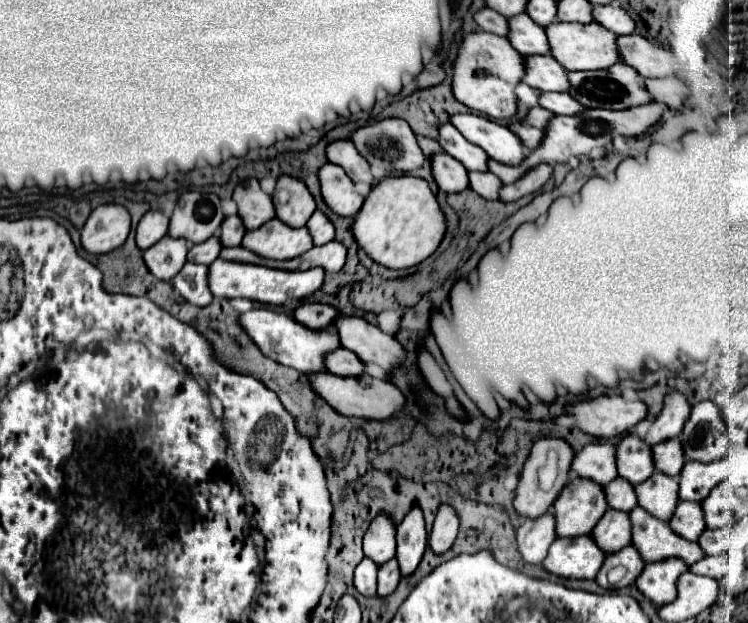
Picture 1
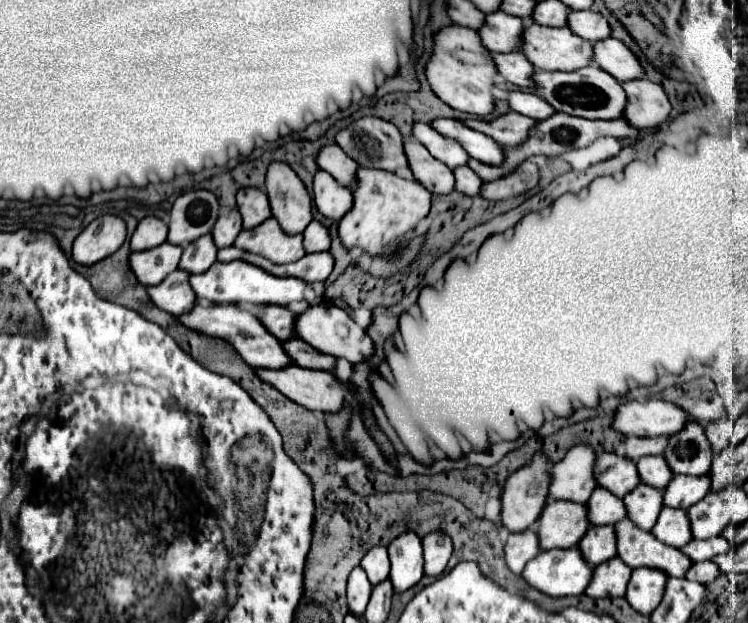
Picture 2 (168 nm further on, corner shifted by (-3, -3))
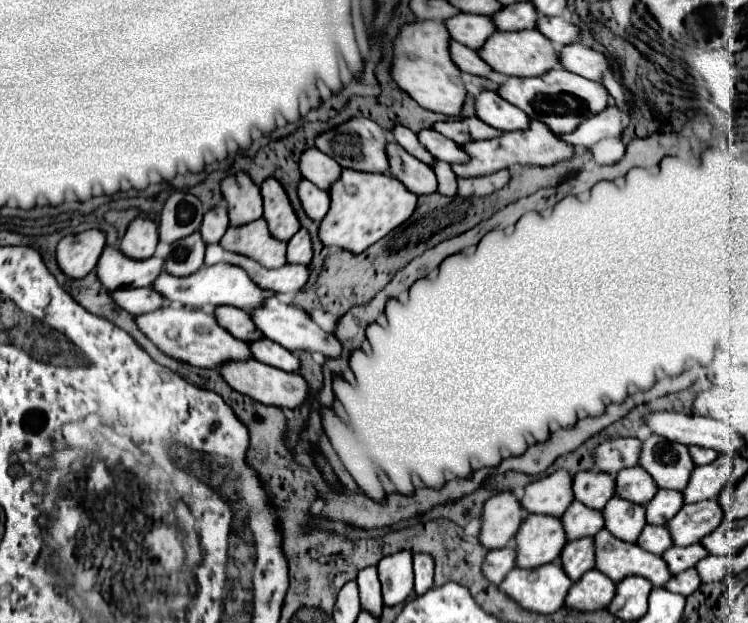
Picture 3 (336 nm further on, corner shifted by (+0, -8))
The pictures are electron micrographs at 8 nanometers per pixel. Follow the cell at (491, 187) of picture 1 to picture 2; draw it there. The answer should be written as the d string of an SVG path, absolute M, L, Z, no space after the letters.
M466 165L456 167L452 173L454 173L454 179L456 179L456 185L454 185L456 191L460 191L464 195L478 195L482 181L480 181L478 175L474 175L474 171L470 171L470 167L466 167Z

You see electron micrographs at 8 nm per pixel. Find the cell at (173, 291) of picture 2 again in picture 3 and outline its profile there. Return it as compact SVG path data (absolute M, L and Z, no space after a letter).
M133 288L133 290L115 290L111 292L113 300L133 316L155 312L163 308L165 298L153 288Z

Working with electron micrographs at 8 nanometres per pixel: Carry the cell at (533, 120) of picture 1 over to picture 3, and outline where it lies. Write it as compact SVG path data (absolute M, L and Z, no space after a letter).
M461 118L461 120L451 120L451 122L437 122L433 126L437 132L445 134L447 138L455 140L457 144L469 144L473 140L491 140L499 134L503 134L501 130L485 124L479 118Z

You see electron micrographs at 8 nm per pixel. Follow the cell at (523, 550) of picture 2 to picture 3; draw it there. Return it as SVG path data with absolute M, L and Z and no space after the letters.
M511 546L489 550L489 554L485 558L485 566L483 566L485 576L493 584L501 584L503 578L507 576L507 572L511 572L515 568L515 558L517 558L517 552Z

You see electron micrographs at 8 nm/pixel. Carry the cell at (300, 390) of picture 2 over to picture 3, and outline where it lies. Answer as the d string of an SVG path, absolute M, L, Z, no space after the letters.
M251 360L247 364L225 364L221 370L221 376L225 376L227 384L231 384L231 388L235 388L237 392L251 396L257 402L279 406L279 408L299 408L301 404L305 404L307 392L309 392L309 384L301 374L297 372L289 374L257 360Z

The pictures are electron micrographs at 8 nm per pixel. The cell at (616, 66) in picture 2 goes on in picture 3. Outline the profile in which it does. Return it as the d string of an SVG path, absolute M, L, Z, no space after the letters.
M569 44L567 48L561 48L563 54L563 66L569 68L569 72L575 72L583 78L601 82L605 74L611 70L611 60L585 44Z

